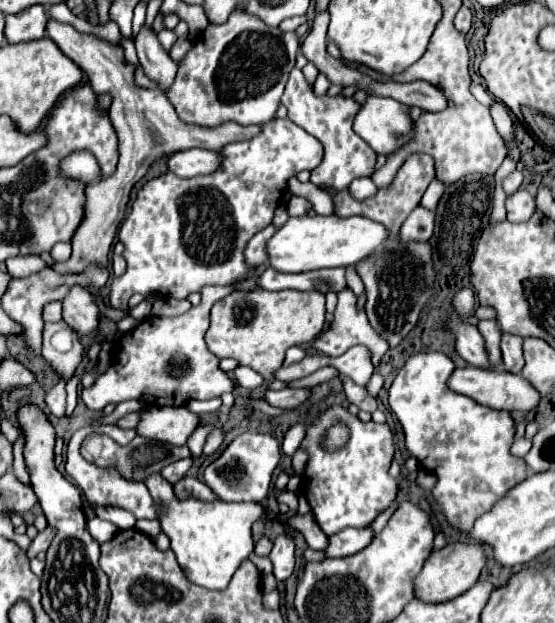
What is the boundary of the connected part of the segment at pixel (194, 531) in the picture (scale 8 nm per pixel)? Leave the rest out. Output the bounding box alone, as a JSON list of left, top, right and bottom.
[143,473,263,589]

